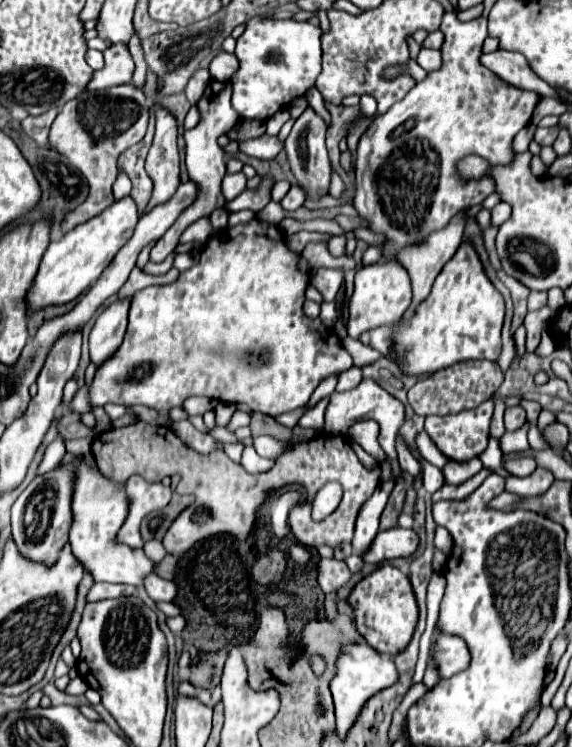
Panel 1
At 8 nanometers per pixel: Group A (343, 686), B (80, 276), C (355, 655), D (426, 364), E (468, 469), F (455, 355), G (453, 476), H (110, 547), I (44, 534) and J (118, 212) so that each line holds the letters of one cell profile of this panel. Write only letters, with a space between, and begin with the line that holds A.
A C
B J
D F
E G
H
I

